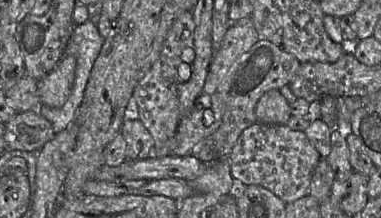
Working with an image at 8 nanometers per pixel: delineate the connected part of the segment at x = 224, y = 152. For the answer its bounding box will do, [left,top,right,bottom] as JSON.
[192,39,301,162]

